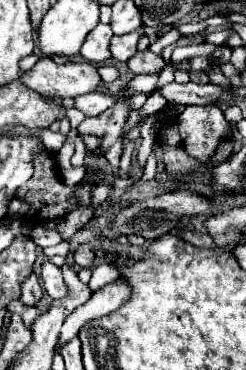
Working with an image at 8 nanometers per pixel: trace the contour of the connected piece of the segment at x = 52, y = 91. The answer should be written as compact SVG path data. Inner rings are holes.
M42 57L30 71L22 77L24 85L34 89L44 97L80 97L100 89L100 75L92 63L86 61L68 61L64 65L54 63L48 57Z

